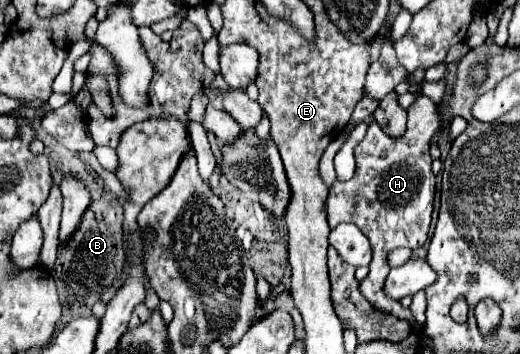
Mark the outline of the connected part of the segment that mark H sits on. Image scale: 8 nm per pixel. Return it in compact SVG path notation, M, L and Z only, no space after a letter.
M420 96L409 108L421 109L407 111L406 131L400 138L389 138L377 124L369 126L365 138L355 148L355 176L349 182L335 182L329 190L327 220L331 228L341 222L353 222L369 238L373 260L369 264L367 278L361 282L361 292L375 308L409 320L415 330L417 324L411 318L411 310L403 308L401 302L391 300L383 292L383 284L390 272L387 254L399 246L417 250L429 236L435 196L429 140L441 130L441 116L435 110L435 102L431 102L426 96Z

